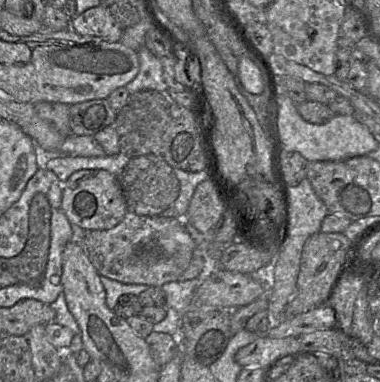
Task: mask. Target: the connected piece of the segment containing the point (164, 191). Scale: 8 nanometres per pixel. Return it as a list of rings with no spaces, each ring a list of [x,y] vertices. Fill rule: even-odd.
[[[154,155],[130,158],[119,175],[120,187],[126,201],[127,210],[140,216],[160,216],[173,205],[179,196],[180,185],[173,167]]]

